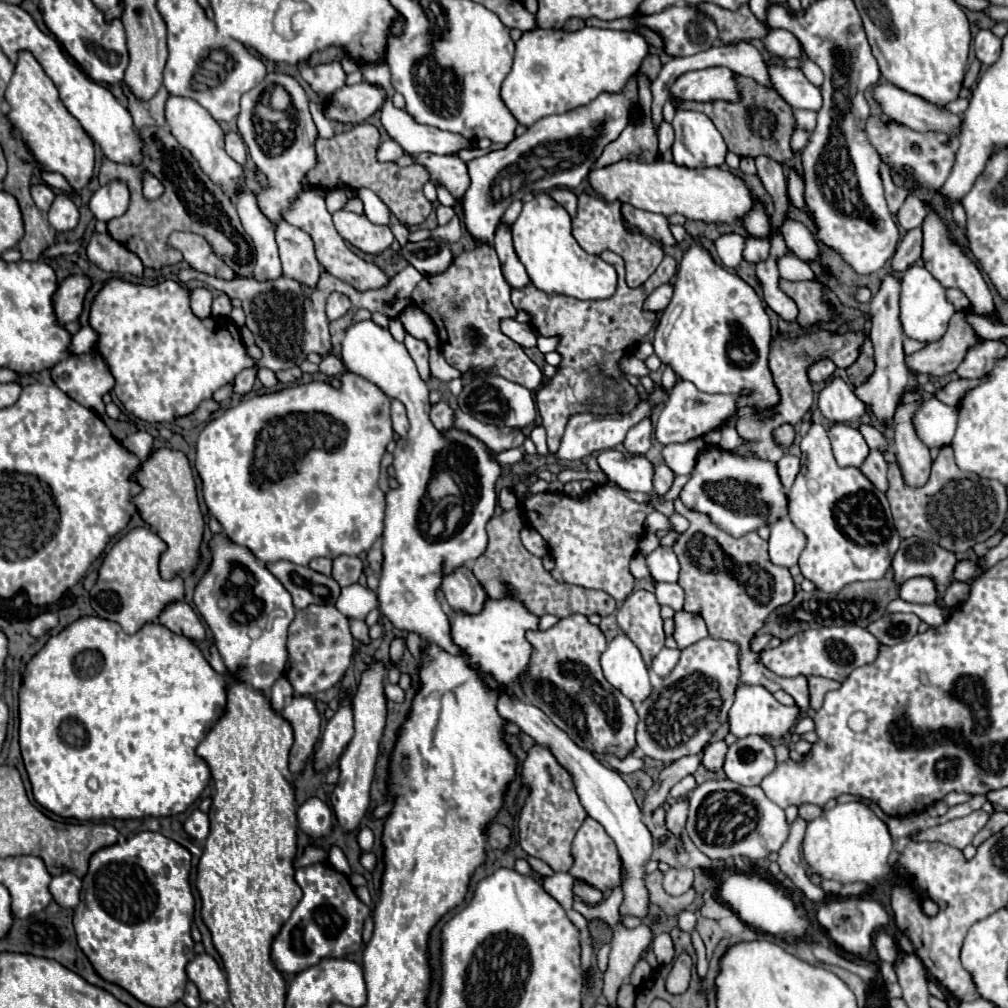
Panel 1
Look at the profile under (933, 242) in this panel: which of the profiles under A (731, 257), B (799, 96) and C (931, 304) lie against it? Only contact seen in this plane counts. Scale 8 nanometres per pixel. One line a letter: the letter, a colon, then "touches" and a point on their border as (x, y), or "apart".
A: apart
B: apart
C: touches (933, 276)

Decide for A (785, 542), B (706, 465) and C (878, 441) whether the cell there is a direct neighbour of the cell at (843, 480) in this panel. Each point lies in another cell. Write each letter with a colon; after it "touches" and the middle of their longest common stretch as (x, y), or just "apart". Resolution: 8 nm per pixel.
A: touches (803, 535)
B: touches (786, 503)
C: apart

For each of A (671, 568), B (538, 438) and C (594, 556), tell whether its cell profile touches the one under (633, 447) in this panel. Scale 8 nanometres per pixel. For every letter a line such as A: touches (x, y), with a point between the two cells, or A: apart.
A: apart
B: apart
C: apart

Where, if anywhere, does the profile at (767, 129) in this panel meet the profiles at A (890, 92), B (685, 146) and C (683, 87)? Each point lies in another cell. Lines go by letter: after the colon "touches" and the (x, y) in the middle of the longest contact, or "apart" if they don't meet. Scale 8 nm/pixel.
A: apart
B: touches (711, 121)
C: touches (719, 99)

